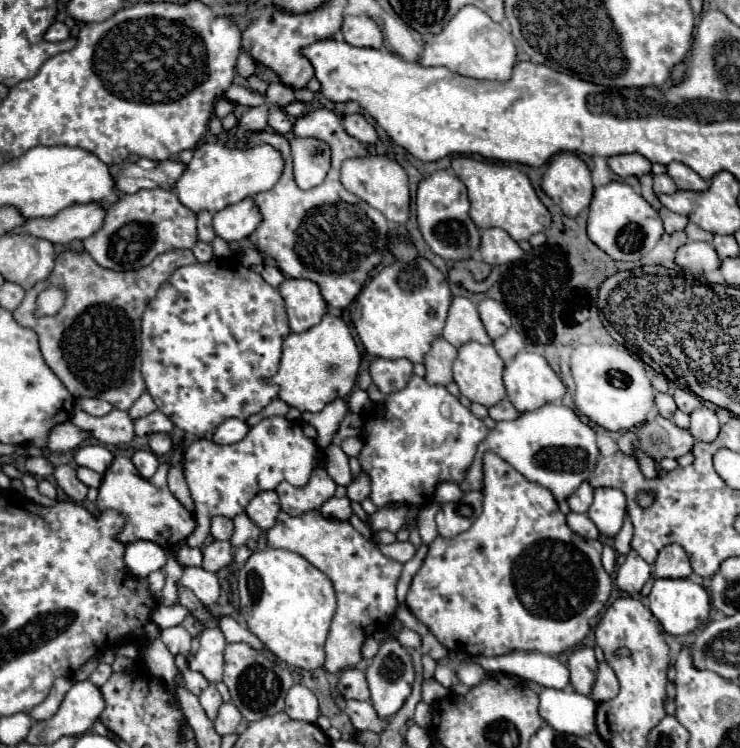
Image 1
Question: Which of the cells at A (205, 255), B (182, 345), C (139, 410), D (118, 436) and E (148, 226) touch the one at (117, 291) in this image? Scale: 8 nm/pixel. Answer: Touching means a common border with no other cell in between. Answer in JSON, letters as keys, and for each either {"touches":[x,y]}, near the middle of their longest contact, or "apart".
{"A":{"touches":[193,255]},"B":{"touches":[142,317]},"C":{"touches":[136,399]},"D":{"touches":[120,409]},"E":{"touches":[131,269]}}

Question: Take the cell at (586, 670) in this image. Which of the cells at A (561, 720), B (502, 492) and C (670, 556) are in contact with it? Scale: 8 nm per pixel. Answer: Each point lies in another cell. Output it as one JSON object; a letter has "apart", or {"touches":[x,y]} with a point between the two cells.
{"A":{"touches":[579,693]},"B":{"touches":[575,648]},"C":"apart"}

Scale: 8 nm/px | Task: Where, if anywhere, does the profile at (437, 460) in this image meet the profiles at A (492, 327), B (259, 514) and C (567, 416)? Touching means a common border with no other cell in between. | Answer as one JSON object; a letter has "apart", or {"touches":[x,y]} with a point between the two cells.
{"A":"apart","B":"apart","C":{"touches":[474,456]}}

